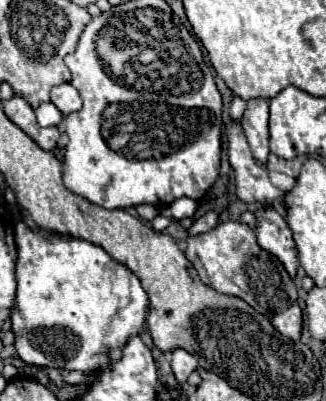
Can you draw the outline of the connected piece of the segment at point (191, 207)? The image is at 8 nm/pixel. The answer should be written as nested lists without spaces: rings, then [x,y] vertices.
[[[180,198],[180,200],[174,200],[172,204],[164,206],[162,214],[168,216],[168,218],[174,218],[174,220],[182,220],[182,218],[192,218],[194,212],[196,212],[196,208],[198,208],[196,200]]]

